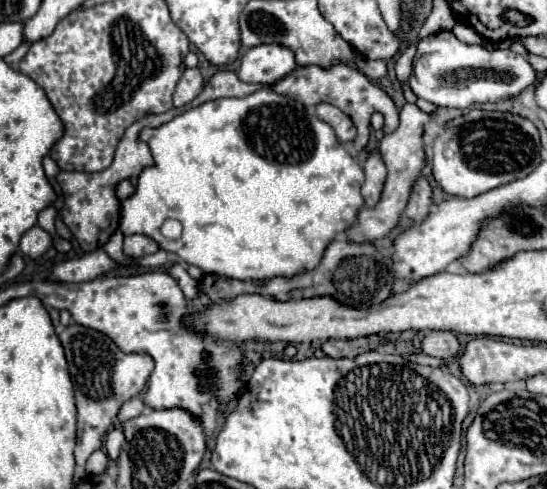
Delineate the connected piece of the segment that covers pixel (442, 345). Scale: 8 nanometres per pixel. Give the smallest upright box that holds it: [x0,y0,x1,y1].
[422,331,460,359]

